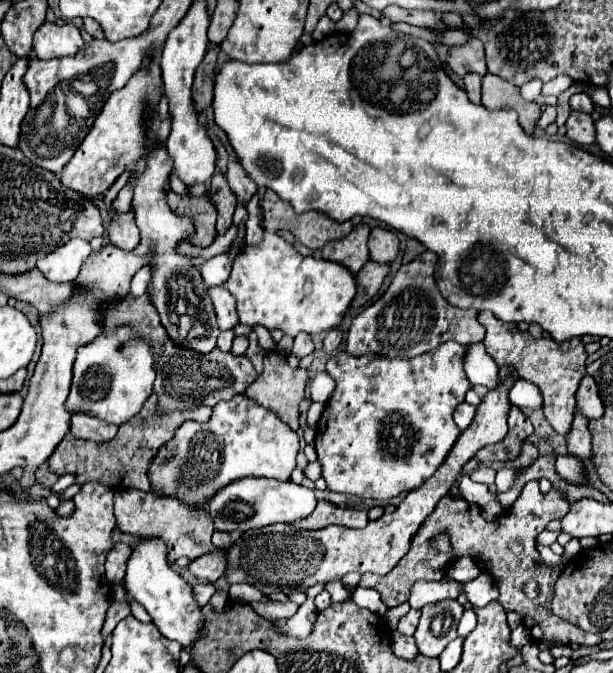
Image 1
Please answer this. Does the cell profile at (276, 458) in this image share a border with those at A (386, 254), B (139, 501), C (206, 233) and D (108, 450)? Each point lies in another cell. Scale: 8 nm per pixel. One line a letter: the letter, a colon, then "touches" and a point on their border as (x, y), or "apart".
A: apart
B: touches (177, 499)
C: apart
D: touches (169, 440)

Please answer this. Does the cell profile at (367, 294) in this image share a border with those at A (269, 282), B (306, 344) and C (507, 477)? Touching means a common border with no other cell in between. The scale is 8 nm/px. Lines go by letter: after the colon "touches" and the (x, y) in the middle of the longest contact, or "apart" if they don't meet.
A: touches (356, 290)
B: apart
C: apart

